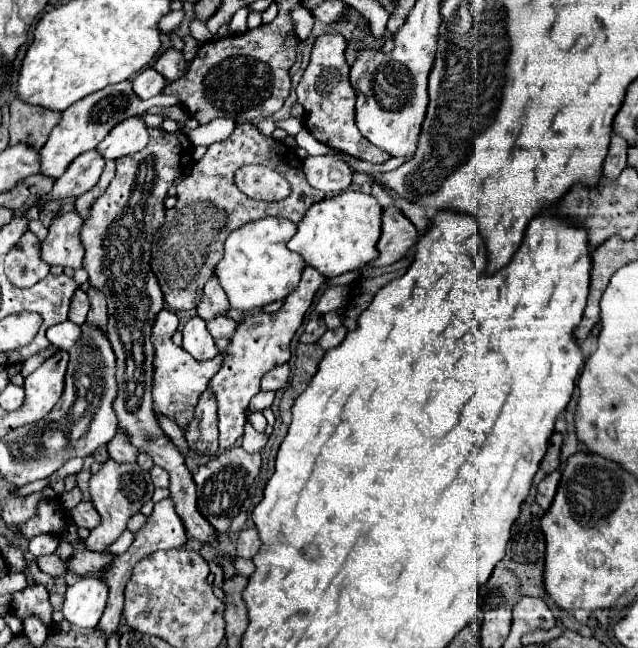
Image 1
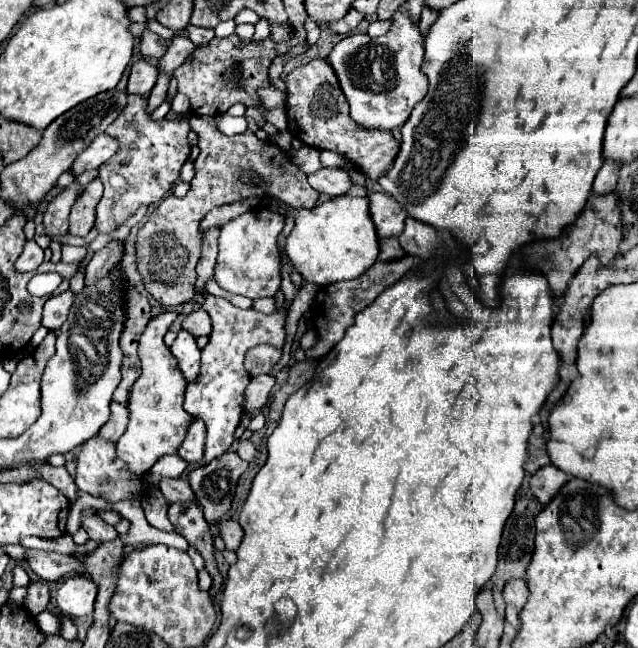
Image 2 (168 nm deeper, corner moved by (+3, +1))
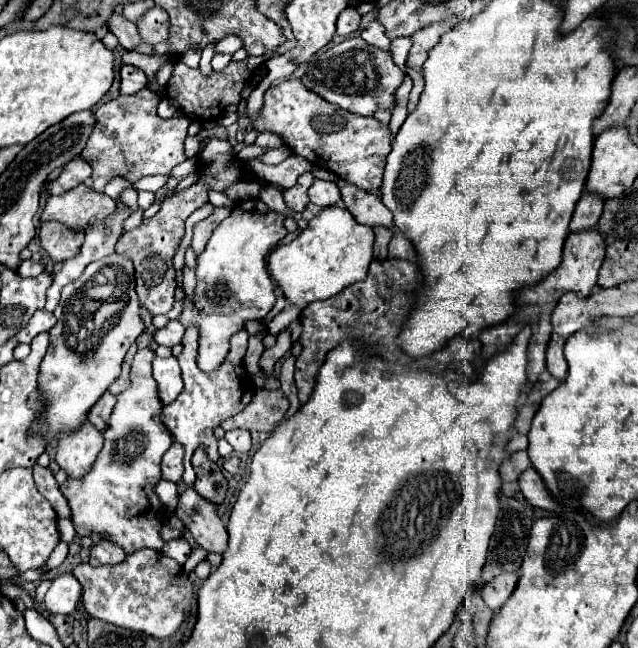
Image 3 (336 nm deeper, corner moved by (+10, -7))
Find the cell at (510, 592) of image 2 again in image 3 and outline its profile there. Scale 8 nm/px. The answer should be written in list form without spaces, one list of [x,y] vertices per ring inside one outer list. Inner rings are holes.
[[[500,574],[488,584],[484,584],[482,598],[488,604],[488,608],[498,612],[504,606],[504,602],[512,596],[512,592],[516,590],[516,580],[518,580],[516,574]]]

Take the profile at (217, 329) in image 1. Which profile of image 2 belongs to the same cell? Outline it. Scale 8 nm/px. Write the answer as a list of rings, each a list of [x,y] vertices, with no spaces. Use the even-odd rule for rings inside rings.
[[[195,310],[195,312],[191,312],[191,314],[183,320],[181,330],[191,332],[193,336],[209,336],[209,332],[211,332],[211,320],[209,320],[207,312]]]

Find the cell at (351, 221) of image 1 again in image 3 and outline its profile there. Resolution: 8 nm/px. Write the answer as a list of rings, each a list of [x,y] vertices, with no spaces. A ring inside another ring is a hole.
[[[330,206],[308,220],[308,226],[290,244],[284,244],[270,254],[268,270],[280,284],[284,296],[292,304],[306,308],[314,300],[330,298],[346,286],[364,280],[374,258],[372,246],[372,228],[358,224],[346,208]]]

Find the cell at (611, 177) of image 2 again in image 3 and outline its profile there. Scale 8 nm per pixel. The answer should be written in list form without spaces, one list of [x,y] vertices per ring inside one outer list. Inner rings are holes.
[[[584,190],[582,198],[580,198],[578,204],[576,204],[576,212],[574,212],[574,216],[572,216],[570,232],[586,230],[586,228],[596,226],[598,220],[600,220],[600,214],[602,214],[602,206],[604,206],[602,196]]]

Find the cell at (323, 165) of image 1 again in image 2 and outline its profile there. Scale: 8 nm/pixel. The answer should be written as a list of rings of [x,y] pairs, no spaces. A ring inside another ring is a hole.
[[[323,168],[309,176],[311,188],[315,188],[321,194],[329,196],[343,196],[351,188],[351,180],[347,178],[347,172],[335,170],[335,168]]]

